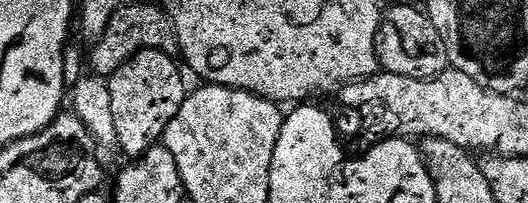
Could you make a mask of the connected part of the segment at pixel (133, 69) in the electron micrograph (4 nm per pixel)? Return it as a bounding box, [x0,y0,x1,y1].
[108,49,187,159]

